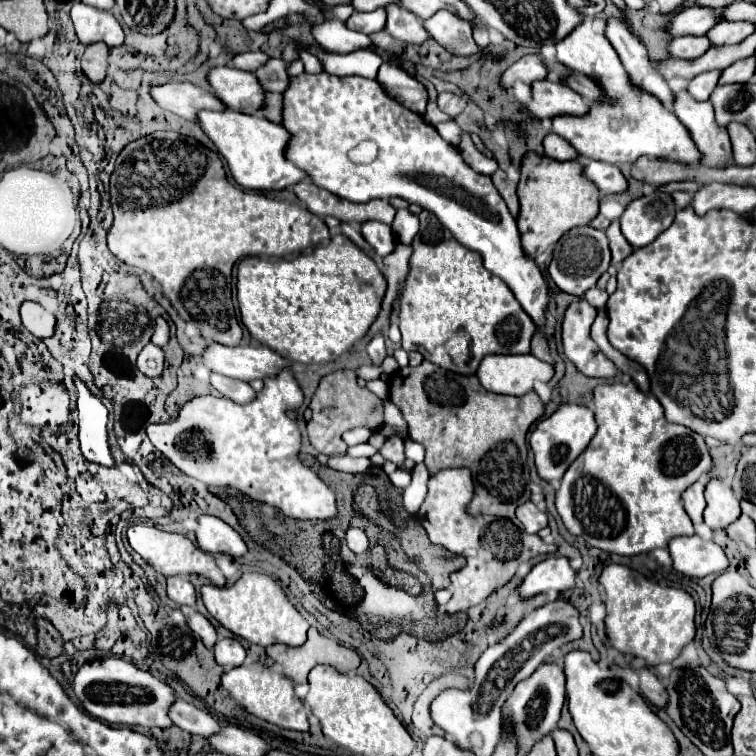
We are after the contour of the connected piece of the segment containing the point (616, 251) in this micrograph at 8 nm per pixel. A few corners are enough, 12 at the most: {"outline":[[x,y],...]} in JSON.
{"outline":[[616,221],[606,229],[612,261],[622,263],[634,251]]}

